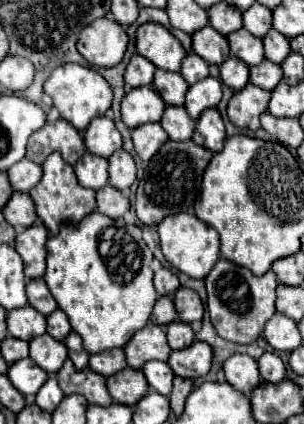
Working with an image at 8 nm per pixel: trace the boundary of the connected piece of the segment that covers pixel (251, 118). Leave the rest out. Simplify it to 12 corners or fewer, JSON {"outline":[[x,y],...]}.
{"outline":[[252,83],[228,101],[228,119],[256,131],[270,91]]}

